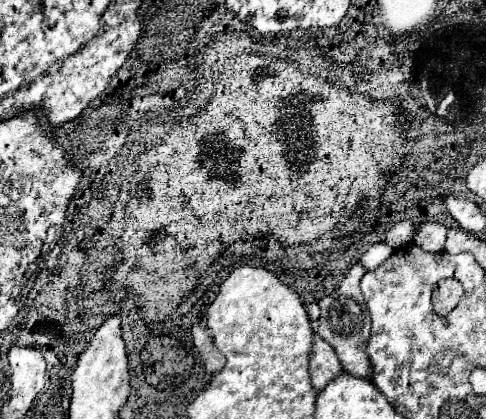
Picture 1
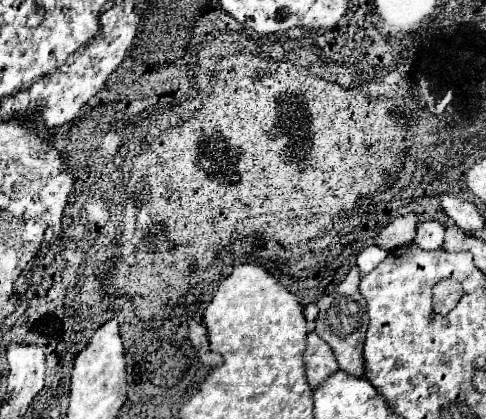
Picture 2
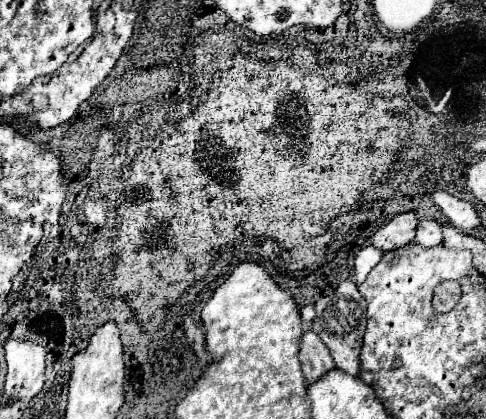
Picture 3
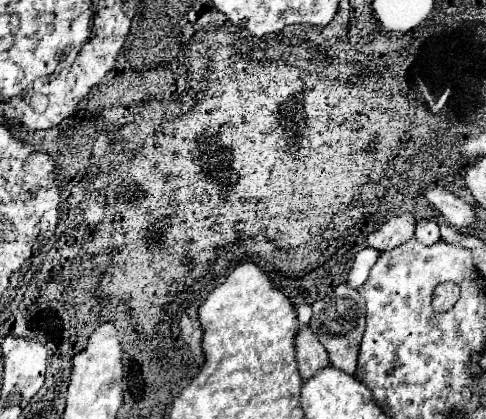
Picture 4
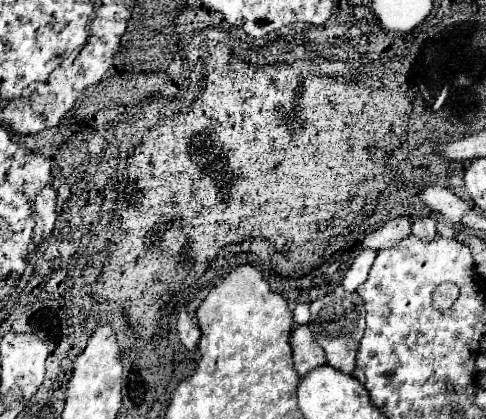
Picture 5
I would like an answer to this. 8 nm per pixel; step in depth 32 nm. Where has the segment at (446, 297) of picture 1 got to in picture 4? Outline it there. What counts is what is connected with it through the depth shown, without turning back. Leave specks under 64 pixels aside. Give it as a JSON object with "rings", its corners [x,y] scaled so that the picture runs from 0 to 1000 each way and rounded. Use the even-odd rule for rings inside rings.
{"rings":[[[914,673],[893,692],[889,730],[901,745],[918,745],[922,735],[932,735],[944,709],[944,690],[936,690],[936,675]]]}

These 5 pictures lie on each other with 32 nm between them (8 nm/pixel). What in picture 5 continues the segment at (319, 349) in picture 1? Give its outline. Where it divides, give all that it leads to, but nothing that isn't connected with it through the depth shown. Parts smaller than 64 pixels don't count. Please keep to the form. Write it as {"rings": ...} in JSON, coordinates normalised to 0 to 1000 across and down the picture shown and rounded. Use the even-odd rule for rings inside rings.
{"rings":[[[605,778],[601,797],[597,797],[597,826],[601,826],[601,859],[605,859],[605,878],[617,897],[626,897],[630,888],[638,888],[642,878],[658,874],[671,864],[667,854],[667,835],[650,821],[650,811],[642,807],[634,778]]]}

